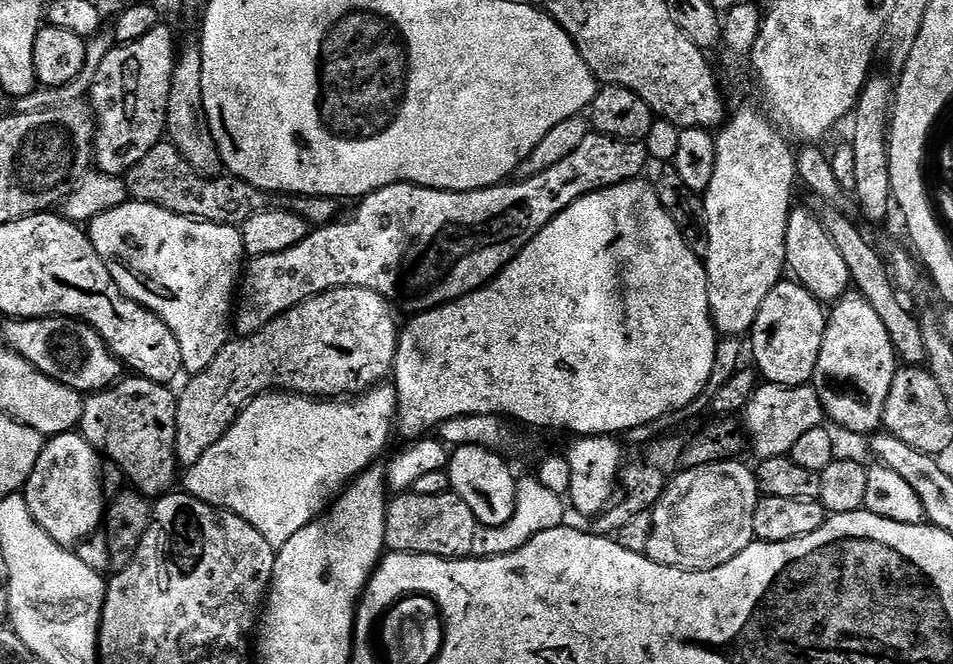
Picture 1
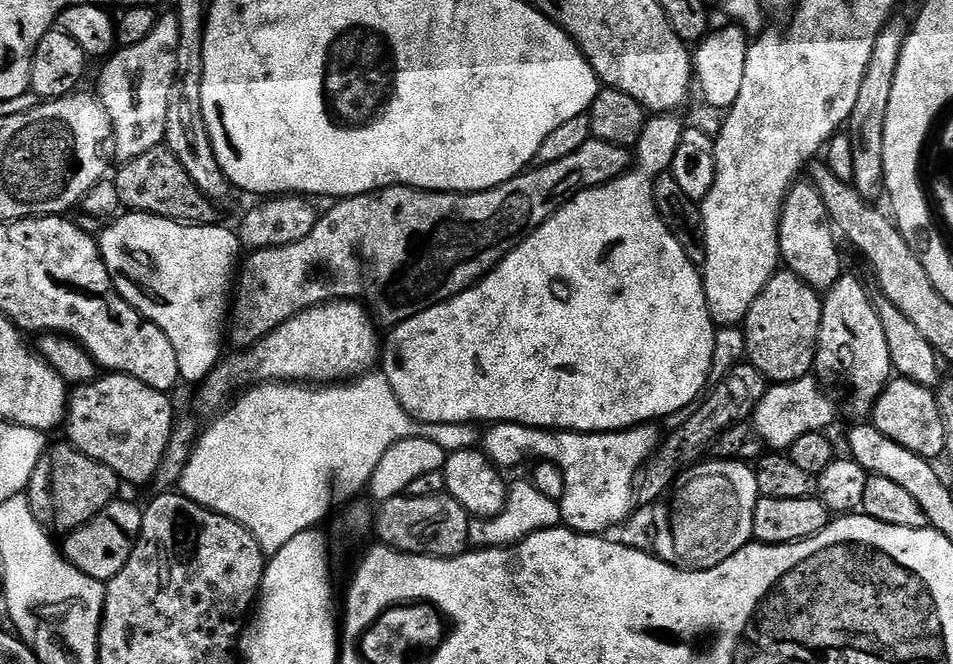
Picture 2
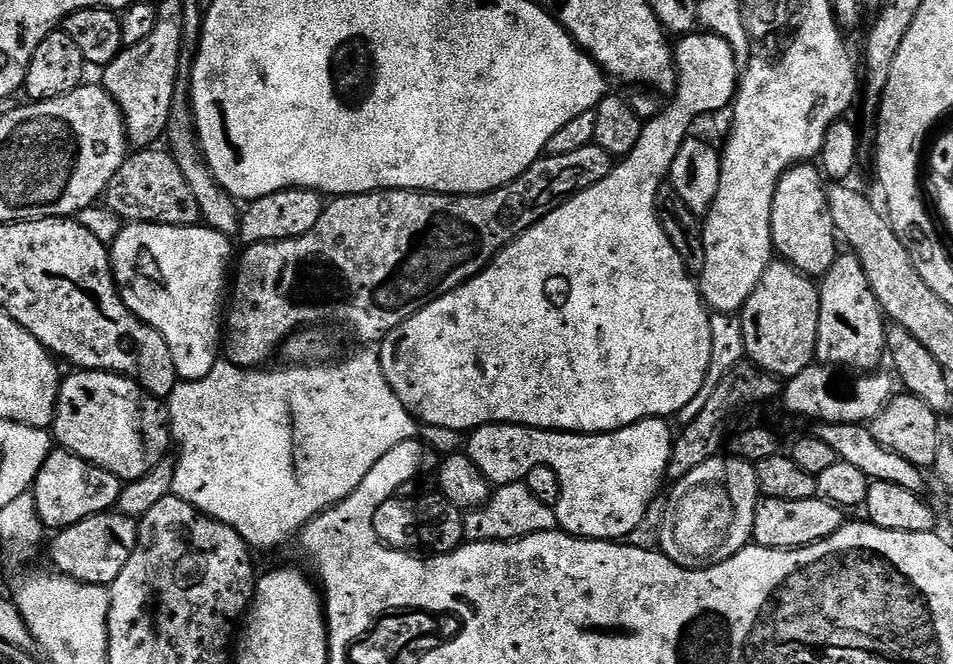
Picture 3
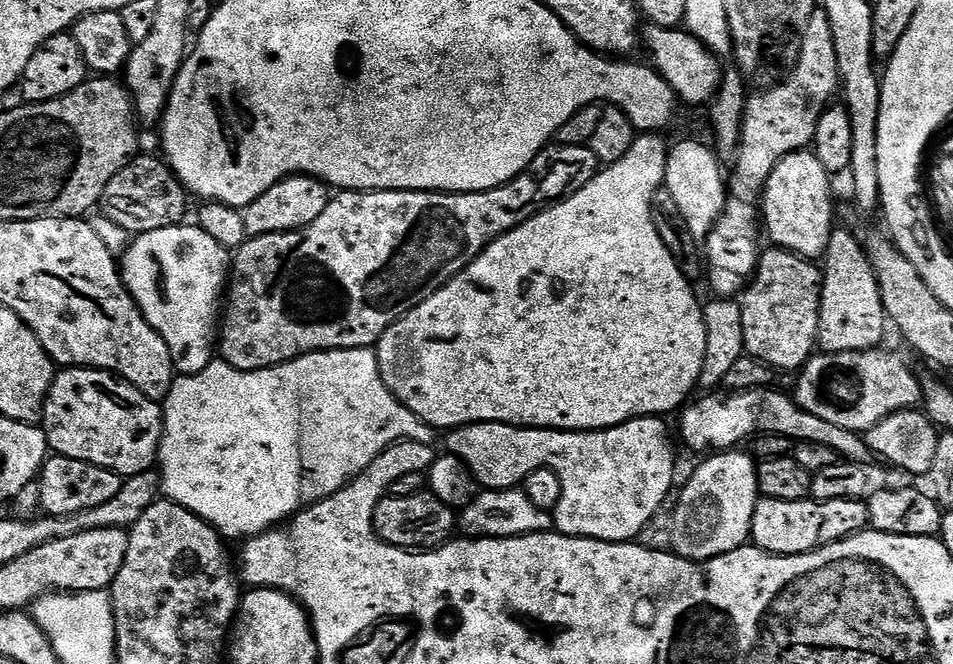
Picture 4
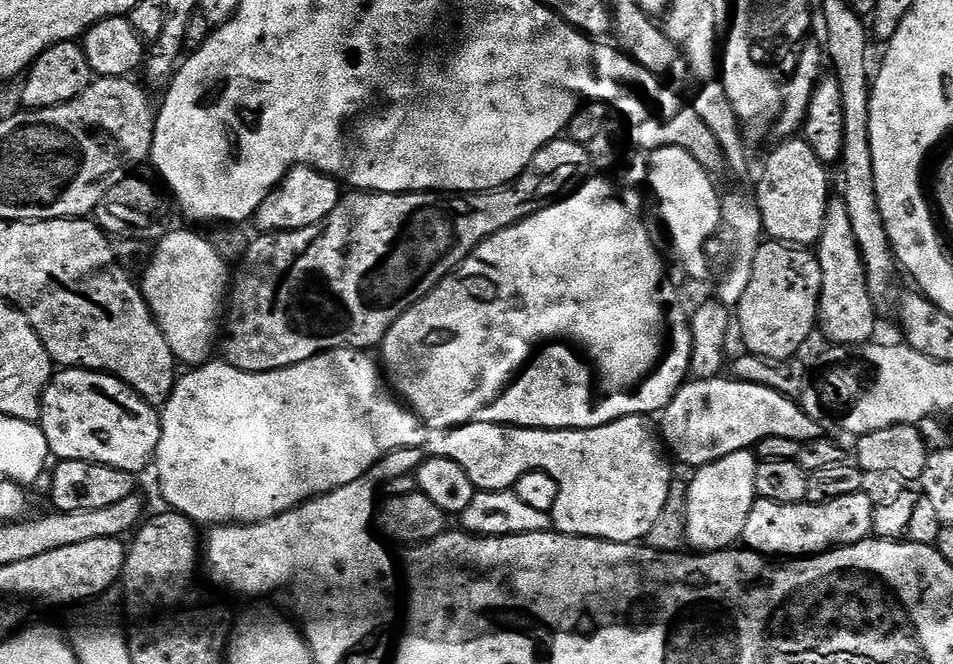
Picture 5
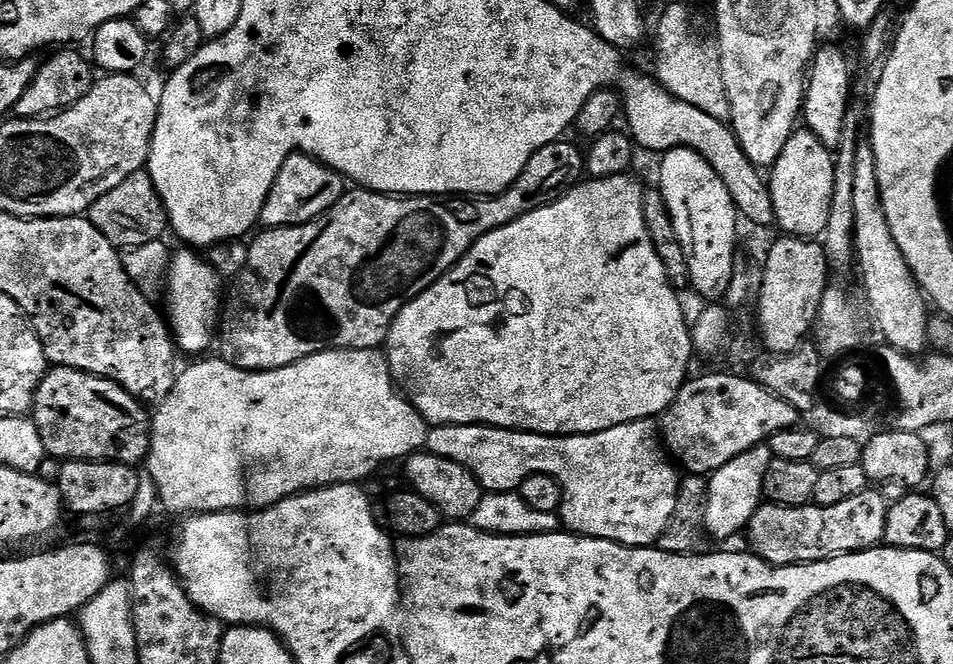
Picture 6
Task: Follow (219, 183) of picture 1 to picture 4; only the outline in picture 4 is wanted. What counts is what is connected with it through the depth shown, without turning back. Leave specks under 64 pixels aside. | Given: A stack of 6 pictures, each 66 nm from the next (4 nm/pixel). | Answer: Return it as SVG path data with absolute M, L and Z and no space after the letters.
M136 155L122 170L118 170L118 174L114 174L114 178L110 178L104 197L100 199L102 214L118 222L118 226L130 234L175 228L185 223L189 193L167 163L159 155L156 156Z

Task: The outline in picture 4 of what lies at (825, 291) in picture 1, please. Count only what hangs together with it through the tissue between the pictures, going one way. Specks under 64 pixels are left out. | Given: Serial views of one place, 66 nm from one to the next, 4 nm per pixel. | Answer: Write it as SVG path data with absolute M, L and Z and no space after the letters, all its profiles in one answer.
M815 151L791 152L786 154L774 166L770 178L764 183L762 193L762 228L768 231L768 236L777 248L785 248L787 252L798 254L804 260L819 261L824 255L826 246L830 246L830 238L834 231L832 224L832 180L833 177L818 162Z

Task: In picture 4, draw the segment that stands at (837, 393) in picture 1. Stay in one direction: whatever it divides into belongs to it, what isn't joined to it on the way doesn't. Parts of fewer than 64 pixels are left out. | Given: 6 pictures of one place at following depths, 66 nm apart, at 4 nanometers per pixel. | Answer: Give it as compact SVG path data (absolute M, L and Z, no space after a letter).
M837 227L822 257L820 286L820 335L818 344L825 353L845 354L875 349L884 336L886 317L880 287L864 253L863 243L852 232Z

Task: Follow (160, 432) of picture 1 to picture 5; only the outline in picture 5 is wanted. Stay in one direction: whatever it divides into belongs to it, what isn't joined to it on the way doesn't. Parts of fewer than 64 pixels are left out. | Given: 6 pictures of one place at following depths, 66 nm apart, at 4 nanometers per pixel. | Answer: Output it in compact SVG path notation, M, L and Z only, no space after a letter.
M64 368L53 375L40 399L38 423L48 443L48 451L57 461L94 462L133 474L140 474L147 464L149 467L153 463L156 446L160 441L160 412L117 376L92 372L89 368Z

